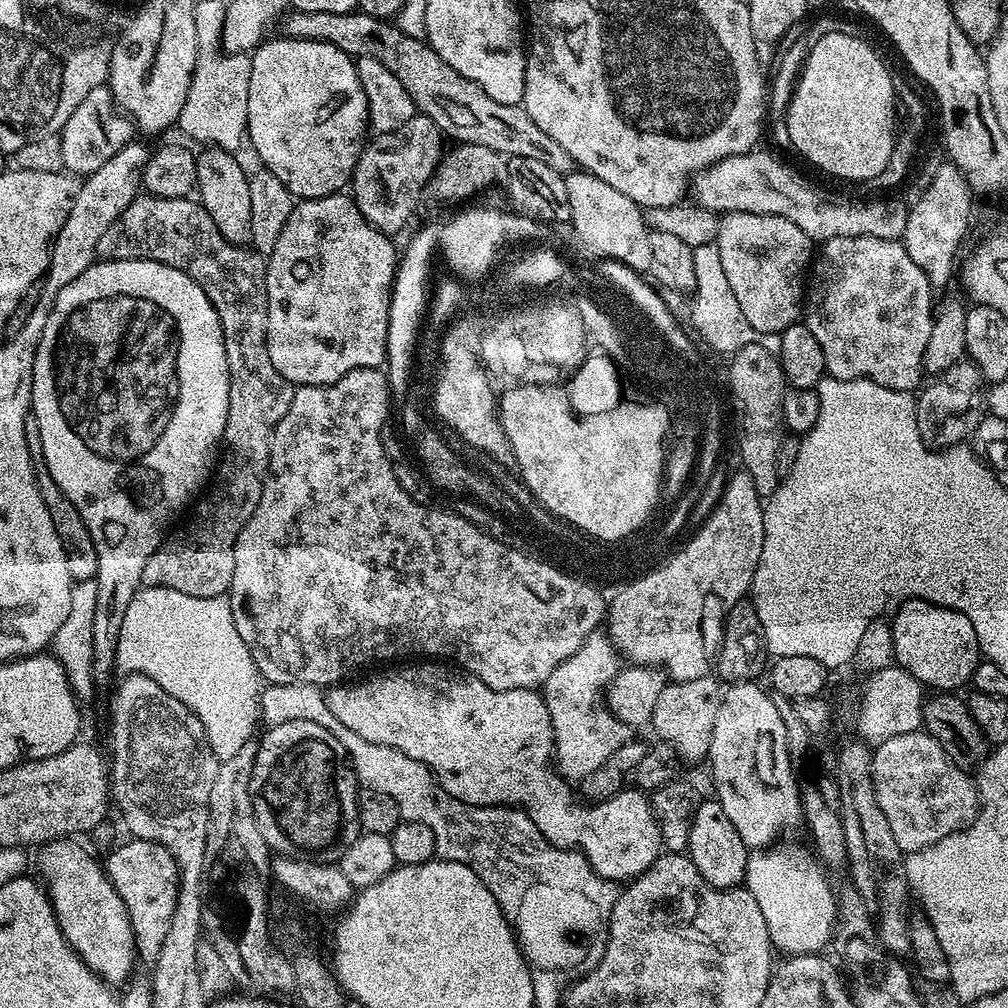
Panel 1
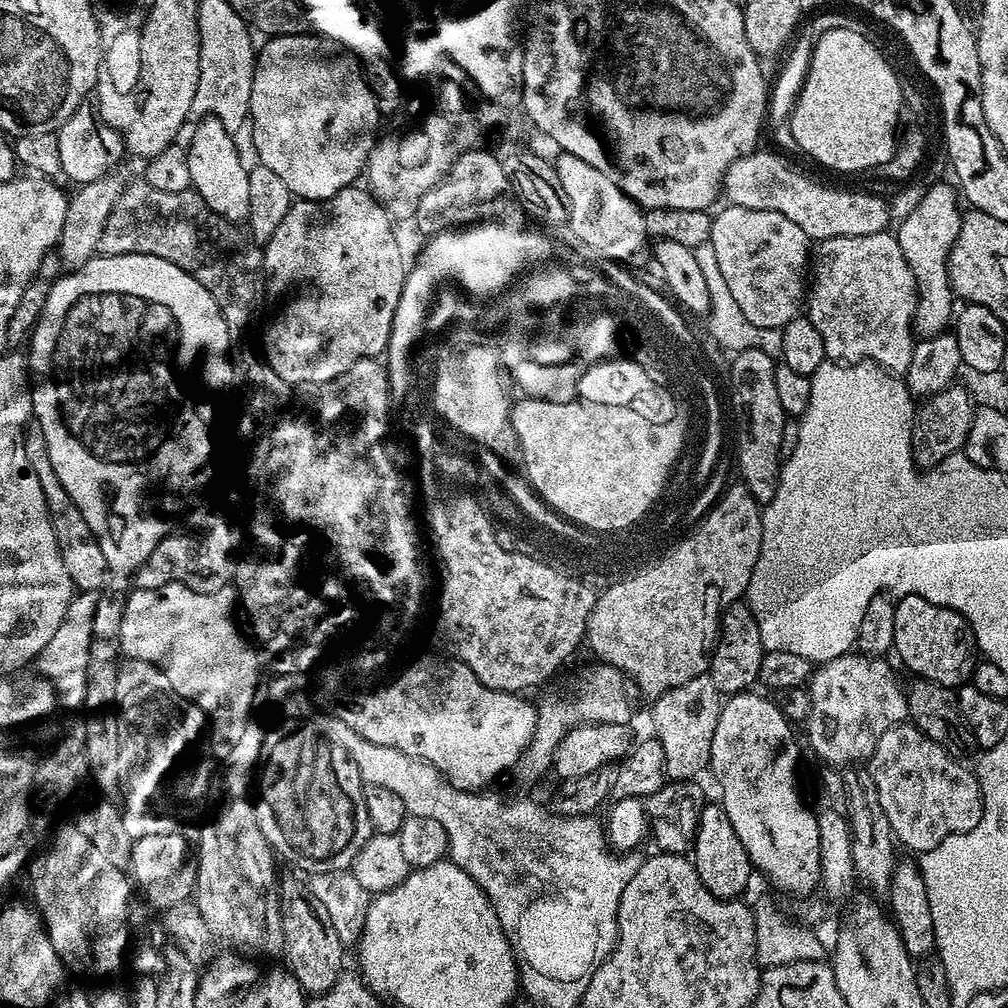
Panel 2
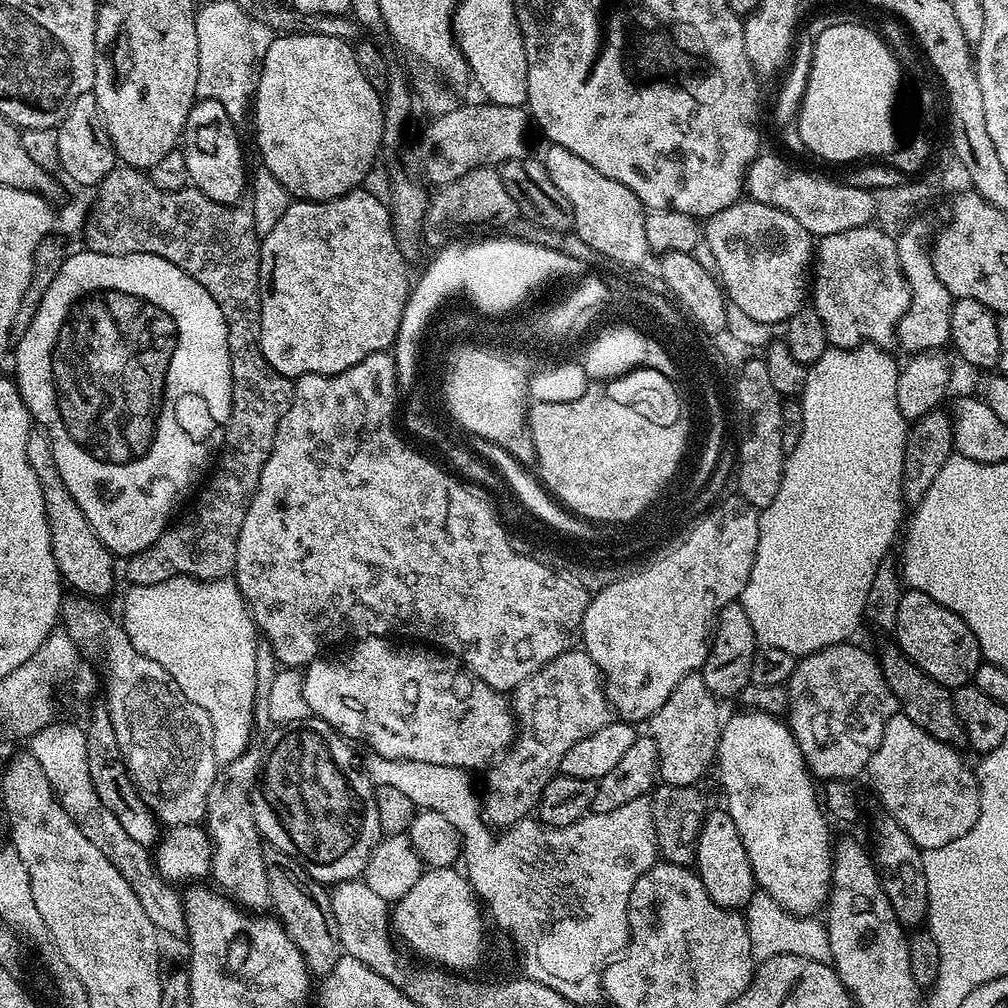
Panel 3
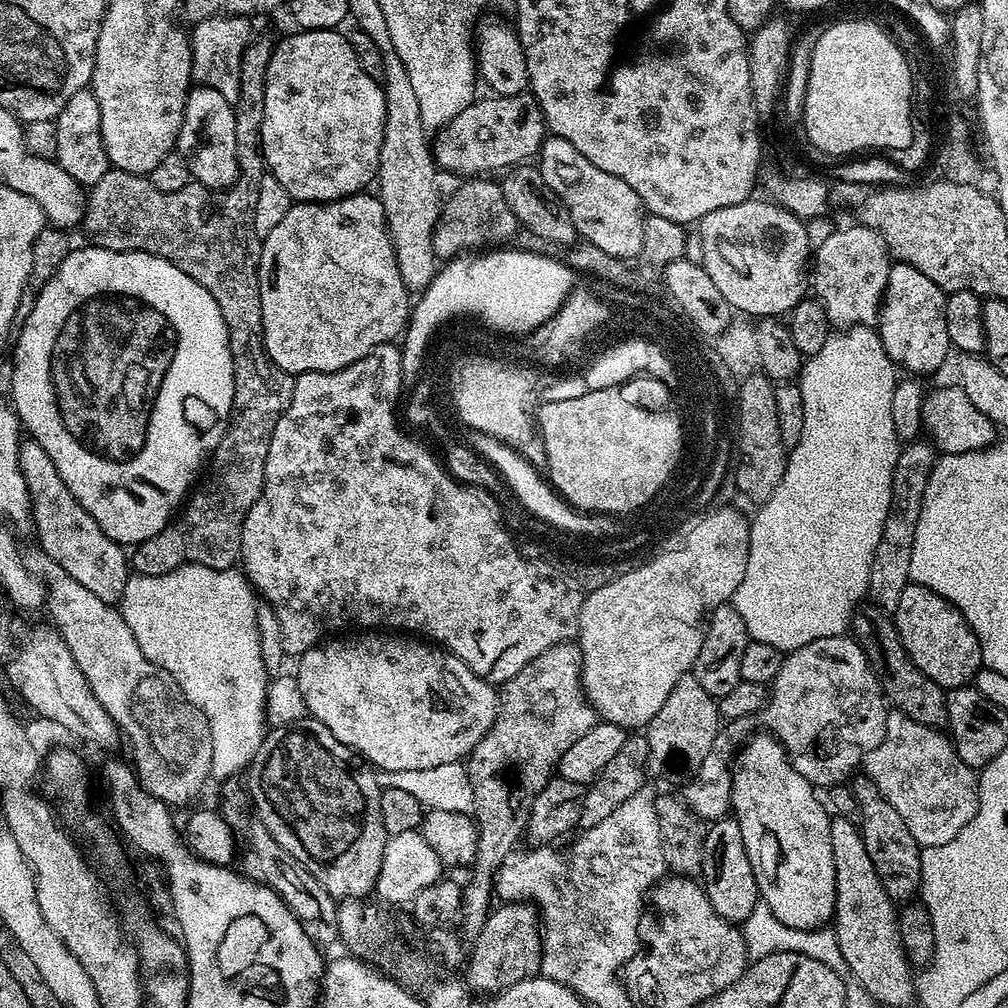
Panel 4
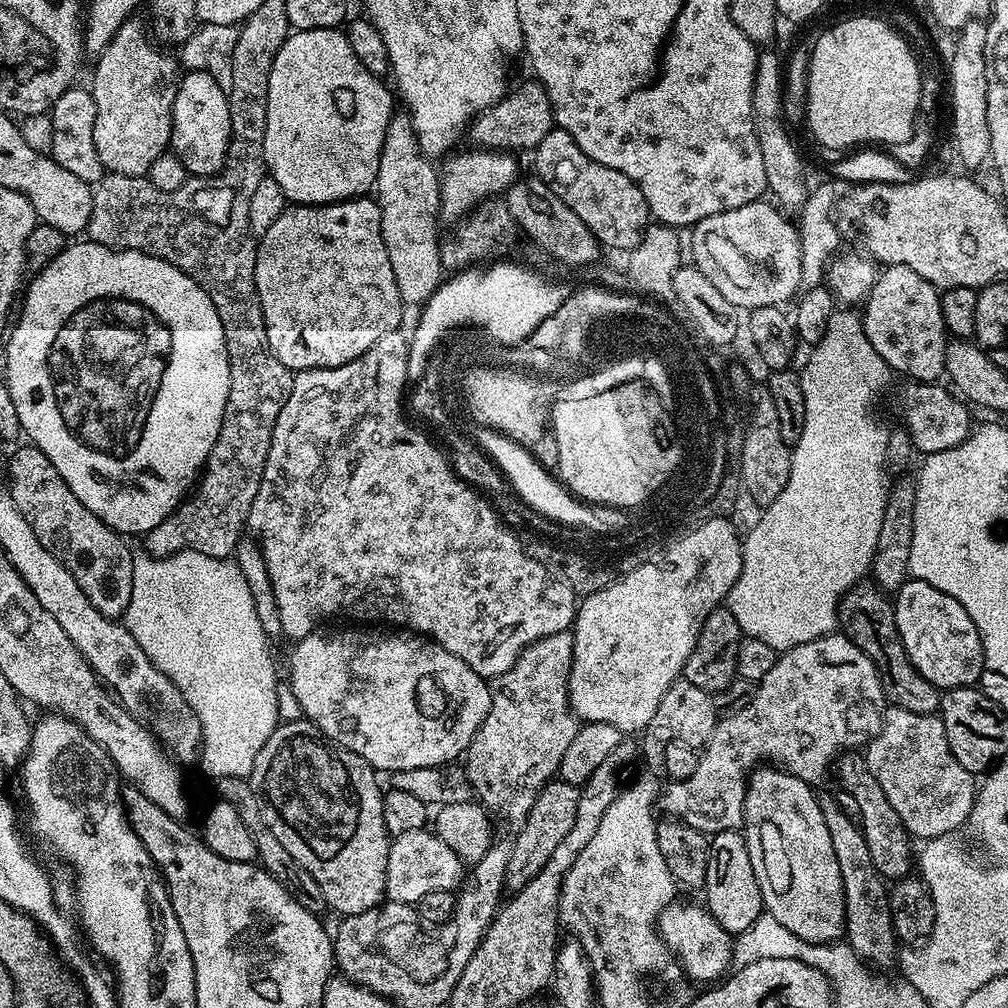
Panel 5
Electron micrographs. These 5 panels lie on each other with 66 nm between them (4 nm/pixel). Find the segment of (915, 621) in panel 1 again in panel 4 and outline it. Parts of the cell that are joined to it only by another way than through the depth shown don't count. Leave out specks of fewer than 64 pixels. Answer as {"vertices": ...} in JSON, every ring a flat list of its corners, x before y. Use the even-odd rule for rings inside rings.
{"vertices":[[910,582,906,590,902,590,902,598,898,598,894,619,906,654,910,654,914,666,918,666,926,678,938,682,945,690,963,688,975,681,982,667,978,638,949,600,926,586]]}

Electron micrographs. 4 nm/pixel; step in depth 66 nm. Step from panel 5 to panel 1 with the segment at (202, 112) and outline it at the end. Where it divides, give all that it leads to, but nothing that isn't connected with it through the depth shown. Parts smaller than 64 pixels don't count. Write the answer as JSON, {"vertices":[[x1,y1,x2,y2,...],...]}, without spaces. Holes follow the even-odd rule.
{"vertices":[[211,146,203,149,204,153,196,156,196,187,199,203,208,211,208,219,214,221,222,238,231,244,244,246,251,241,250,234,250,176,235,159,233,153]]}

